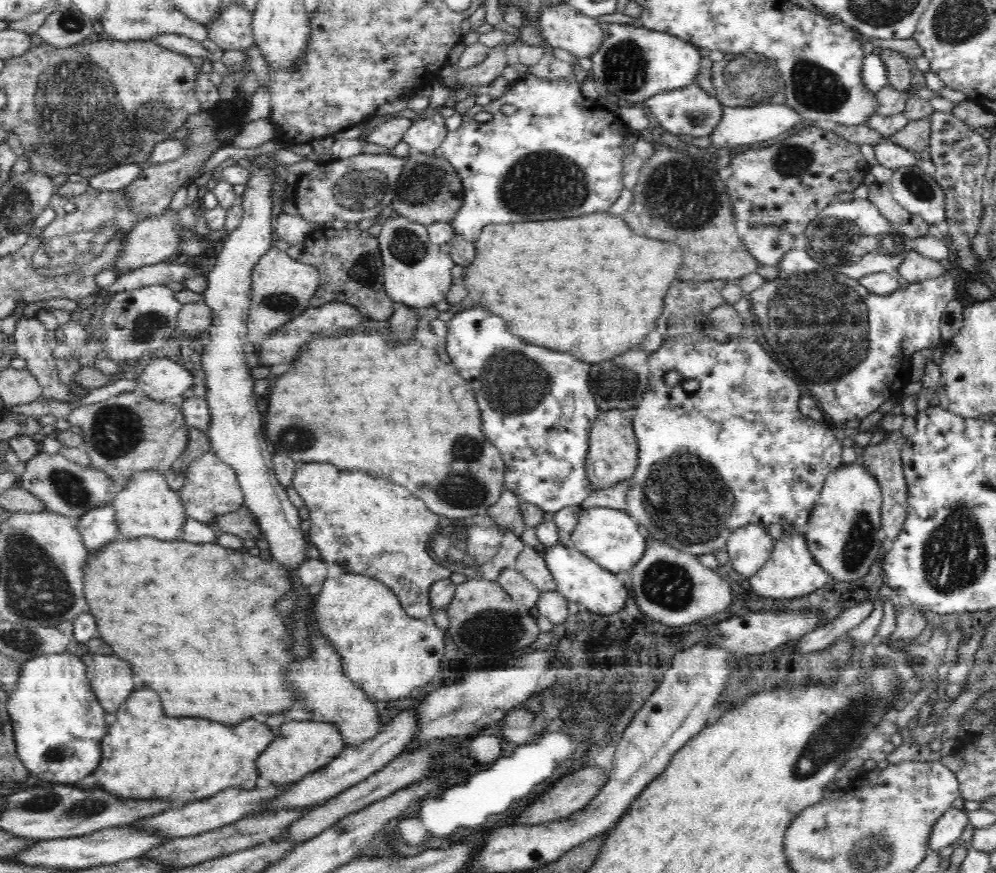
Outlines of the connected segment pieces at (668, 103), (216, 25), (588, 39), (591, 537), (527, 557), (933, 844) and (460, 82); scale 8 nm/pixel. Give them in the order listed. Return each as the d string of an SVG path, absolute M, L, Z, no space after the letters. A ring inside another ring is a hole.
M697 81L681 89L663 92L653 97L647 98L645 105L648 110L658 118L662 128L668 132L680 134L690 134L690 136L709 136L714 132L714 128L721 121L723 110L721 103L715 96L708 95L704 89L698 86Z
M243 5L224 6L212 22L205 25L207 37L223 51L245 50L255 44L251 27L253 12Z
M564 3L544 8L539 26L552 48L563 48L577 58L591 57L606 38L596 18Z
M608 507L583 509L574 530L572 530L570 546L611 573L621 573L624 570L629 571L642 558L647 545L647 540L639 531L639 528L640 525L635 518L621 510Z
M525 545L522 552L516 557L512 568L542 592L556 591L557 584L546 566L544 557L534 547Z
M950 808L938 818L938 822L934 824L931 830L927 848L930 850L940 851L950 844L958 844L960 834L968 824L970 824L967 811L965 809L956 810Z
M505 43L492 47L479 65L460 69L456 74L456 86L452 88L452 91L460 87L490 85L508 66L506 47Z

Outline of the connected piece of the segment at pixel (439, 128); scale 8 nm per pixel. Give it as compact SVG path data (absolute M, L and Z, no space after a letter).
M429 113L426 119L412 123L404 133L403 141L413 152L431 154L440 146L448 131L445 118L440 113Z

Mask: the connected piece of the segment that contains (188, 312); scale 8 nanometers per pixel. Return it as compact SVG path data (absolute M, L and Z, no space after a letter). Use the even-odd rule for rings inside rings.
M205 302L183 304L178 312L179 336L203 336L213 322L212 309Z

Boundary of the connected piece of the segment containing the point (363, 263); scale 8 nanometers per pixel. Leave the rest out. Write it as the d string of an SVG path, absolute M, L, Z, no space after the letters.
M319 226L303 240L303 251L298 262L318 271L319 286L310 298L310 306L324 306L329 302L343 302L356 307L366 320L387 320L394 314L394 301L384 288L382 254L376 236L367 231L332 230Z

